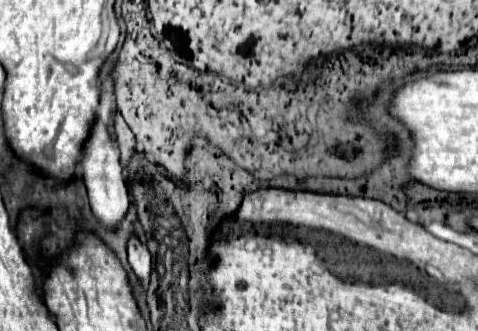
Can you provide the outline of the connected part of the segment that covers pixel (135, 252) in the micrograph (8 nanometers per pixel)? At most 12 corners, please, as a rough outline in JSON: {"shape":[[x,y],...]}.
{"shape":[[137,236],[127,242],[129,264],[137,278],[147,280],[151,254]]}

